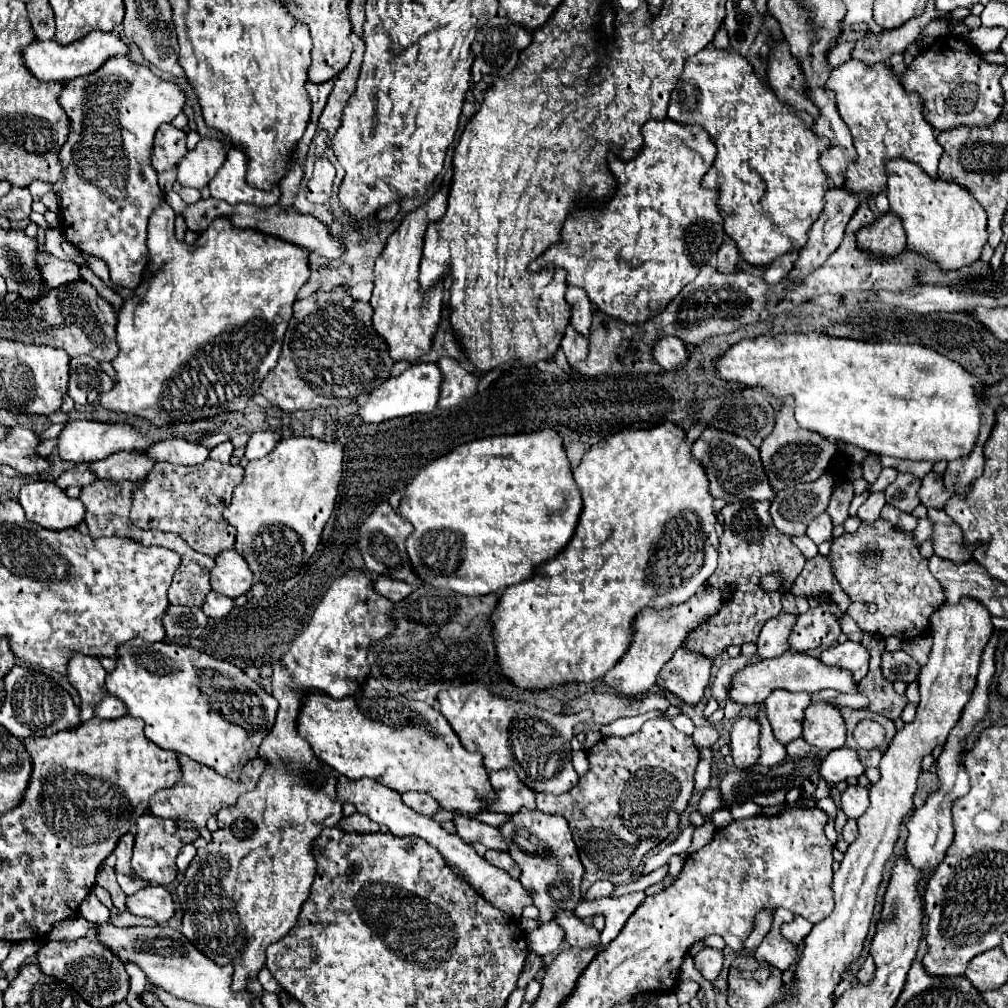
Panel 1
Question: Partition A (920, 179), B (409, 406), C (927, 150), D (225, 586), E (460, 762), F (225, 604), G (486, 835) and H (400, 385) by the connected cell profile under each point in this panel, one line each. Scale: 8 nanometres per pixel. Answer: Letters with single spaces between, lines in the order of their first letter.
A
B H
C
D
E
F
G

